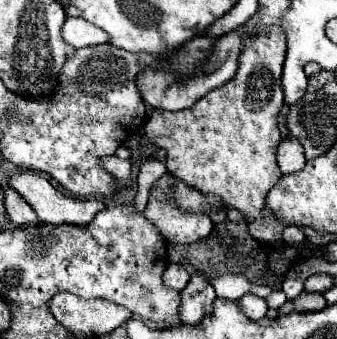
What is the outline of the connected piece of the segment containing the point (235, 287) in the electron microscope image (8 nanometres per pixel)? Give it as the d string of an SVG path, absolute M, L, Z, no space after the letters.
M227 273L227 275L221 275L217 279L209 279L209 277L205 277L205 279L215 287L217 297L221 297L225 301L237 301L245 293L253 293L257 297L267 297L273 291L271 287L259 287L259 285L251 283L245 275Z

